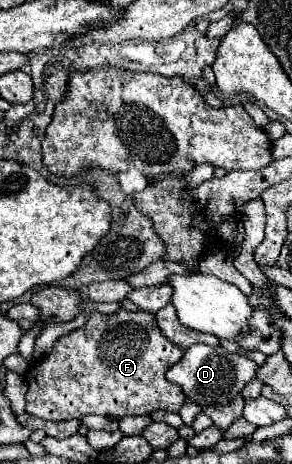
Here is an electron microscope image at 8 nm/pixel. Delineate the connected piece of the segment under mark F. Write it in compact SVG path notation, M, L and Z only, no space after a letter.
M119 310L115 314L91 314L87 324L73 330L71 334L59 338L53 346L53 350L43 356L41 360L35 360L29 370L25 372L27 382L27 406L25 412L33 414L41 420L69 420L79 418L85 414L99 414L99 416L111 416L111 418L125 418L125 416L143 416L151 414L153 410L169 410L179 412L179 408L185 404L183 392L167 382L165 372L183 356L183 350L175 344L171 344L161 330L155 324L155 318L151 314L143 312L127 312Z

